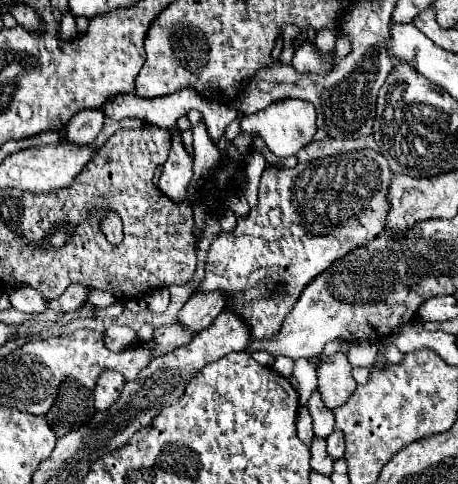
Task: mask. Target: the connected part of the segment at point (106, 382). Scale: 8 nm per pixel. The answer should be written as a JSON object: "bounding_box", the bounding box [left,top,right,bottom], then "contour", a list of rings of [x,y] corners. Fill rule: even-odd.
{"bounding_box":[93,372,125,412],"contour":[[[105,372],[93,390],[95,408],[105,412],[109,406],[113,406],[115,398],[121,394],[121,386],[125,386],[125,378],[119,372]]]}

